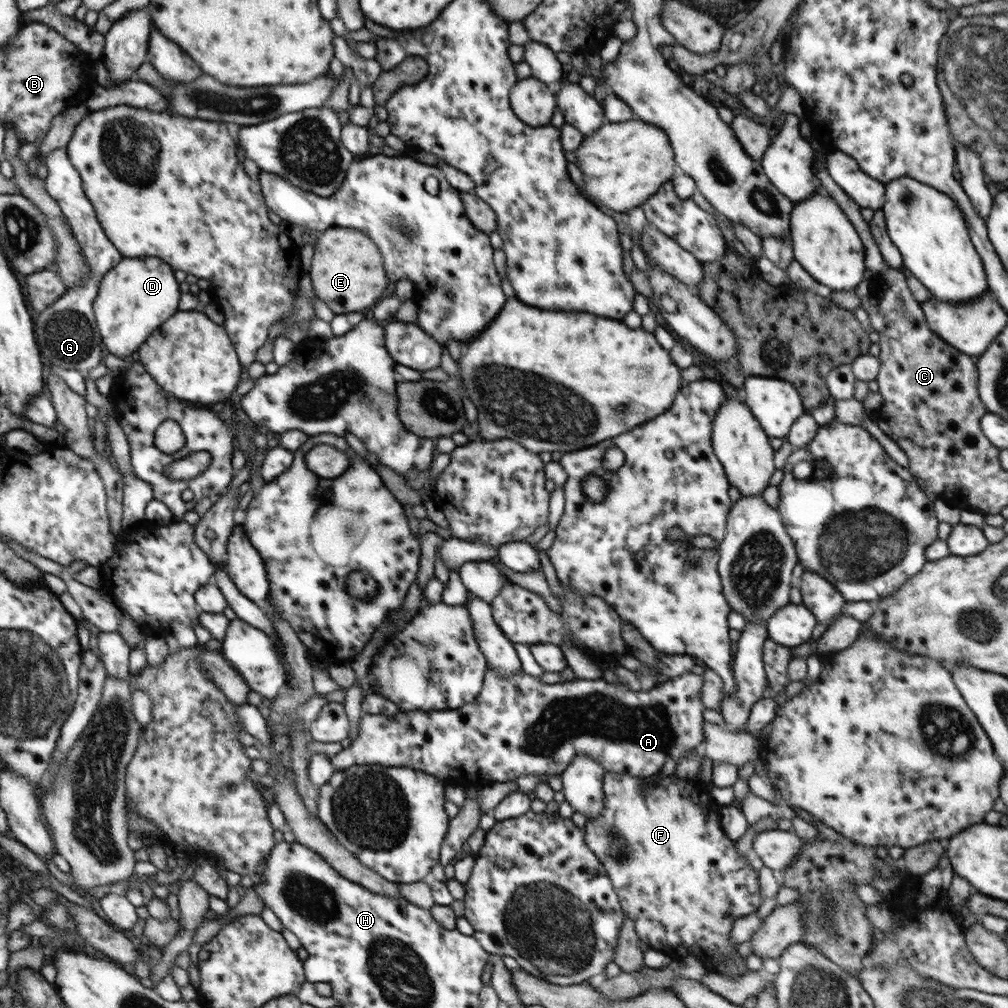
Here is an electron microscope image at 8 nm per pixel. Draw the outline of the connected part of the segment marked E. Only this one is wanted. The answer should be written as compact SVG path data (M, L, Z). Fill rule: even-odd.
M332 227L323 231L314 248L308 272L313 290L335 315L360 312L378 302L388 286L388 279L382 255L368 235L351 228Z

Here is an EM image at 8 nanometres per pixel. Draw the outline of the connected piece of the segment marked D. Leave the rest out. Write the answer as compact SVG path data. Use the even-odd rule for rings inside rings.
M160 257L122 258L100 280L96 298L96 319L100 327L105 352L130 360L130 354L138 350L149 336L178 310L180 286L174 271Z

